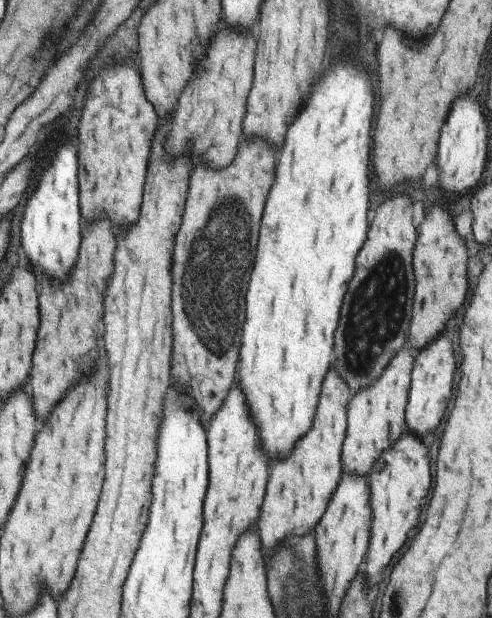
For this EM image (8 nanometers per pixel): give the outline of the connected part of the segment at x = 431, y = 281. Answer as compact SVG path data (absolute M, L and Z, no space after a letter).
M433 207L431 211L427 211L427 215L416 230L417 239L415 240L415 249L413 249L413 275L415 277L413 317L411 317L409 333L406 337L406 344L416 350L413 355L417 355L419 350L429 346L433 339L445 329L447 321L457 311L457 307L461 307L461 303L465 299L465 293L467 293L467 281L465 281L467 255L465 255L465 247L463 247L464 241L457 237L454 228L449 227L449 225L453 225L449 213L441 207Z

